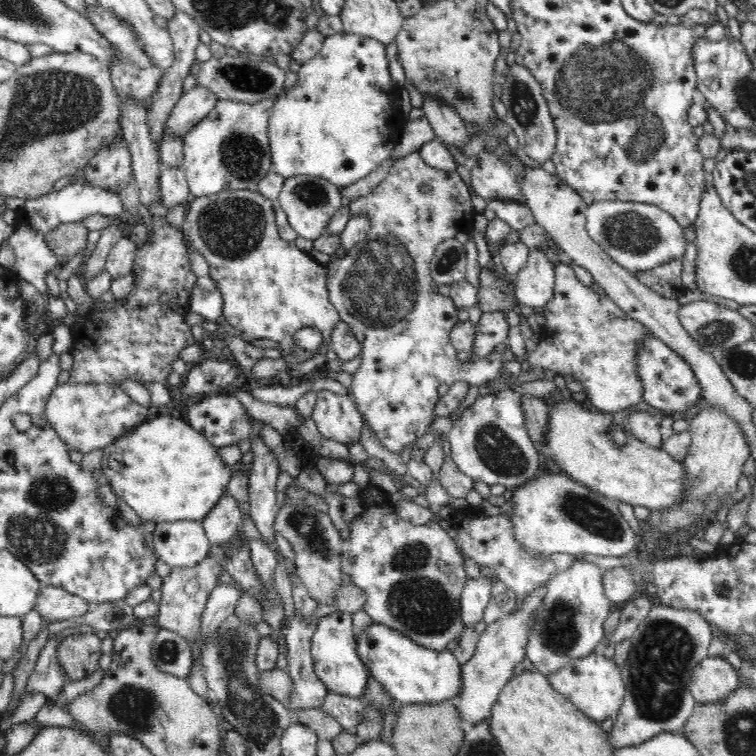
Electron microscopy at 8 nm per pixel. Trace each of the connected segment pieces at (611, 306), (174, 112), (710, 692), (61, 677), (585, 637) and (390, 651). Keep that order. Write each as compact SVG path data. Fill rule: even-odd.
M556 263L554 265L554 297L541 311L545 316L545 326L541 332L541 340L535 351L529 355L528 361L534 366L552 370L562 376L573 376L582 384L587 395L587 404L603 413L614 414L618 410L626 410L642 401L643 384L638 378L635 358L639 342L650 333L637 320L630 318L608 296L600 296L586 286L573 271L571 265Z
M200 85L183 93L171 110L163 136L183 137L216 106L218 100L214 93Z
M706 657L692 671L688 688L696 702L714 702L740 687L739 671L726 657Z
M52 636L47 639L46 645L39 652L36 666L32 668L28 684L20 696L20 702L27 692L42 692L47 698L56 698L60 696L60 690L72 681L68 679L58 659L58 648L64 640L62 636Z
M576 560L565 572L558 574L547 584L542 606L536 610L526 654L536 671L544 676L556 674L570 660L586 658L596 652L605 637L604 622L610 614L612 601L605 595L602 584L604 572L590 562Z
M372 624L368 630L362 630L362 634L355 636L356 649L363 665L371 672L371 676L387 693L400 704L437 703L445 700L454 700L461 689L461 664L454 653L449 650L432 650L419 646L400 632L382 624Z

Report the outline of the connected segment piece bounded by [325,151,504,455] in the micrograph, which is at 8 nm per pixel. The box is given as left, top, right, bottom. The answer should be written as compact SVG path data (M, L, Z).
M418 151L408 154L395 162L390 174L370 194L354 199L349 205L350 216L368 216L371 230L366 238L349 248L345 256L332 257L325 265L330 303L338 309L342 321L356 330L356 338L365 338L360 368L353 374L349 392L364 422L370 425L381 444L394 454L400 455L406 446L427 432L441 397L438 393L440 384L453 385L464 381L479 387L488 380L502 382L502 351L492 351L482 361L461 362L457 359L458 350L451 343L449 332L459 321L458 308L450 297L440 295L430 272L430 260L436 247L454 238L459 231L473 229L477 212L470 198L468 185L458 174L430 167L422 161Z

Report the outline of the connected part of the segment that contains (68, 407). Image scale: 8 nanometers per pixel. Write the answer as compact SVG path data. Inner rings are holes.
M68 382L57 385L45 404L45 415L52 428L59 434L68 450L78 450L88 454L92 450L103 449L115 438L129 432L152 417L153 410L132 401L118 385L108 383Z

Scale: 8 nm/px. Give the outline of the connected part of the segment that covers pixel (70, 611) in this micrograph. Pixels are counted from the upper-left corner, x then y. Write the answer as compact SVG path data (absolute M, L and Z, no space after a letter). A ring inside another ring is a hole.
M41 584L33 609L43 620L52 623L82 616L91 607L90 602L86 602L77 594L70 594L60 587Z

